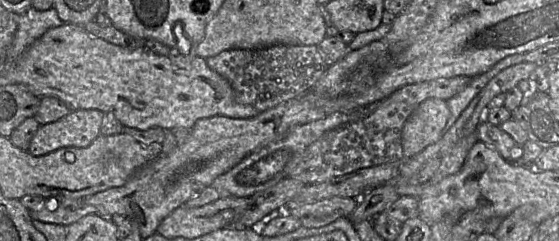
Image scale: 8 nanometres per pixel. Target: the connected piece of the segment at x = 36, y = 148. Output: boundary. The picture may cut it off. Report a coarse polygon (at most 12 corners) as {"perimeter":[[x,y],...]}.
{"perimeter":[[76,110],[40,125],[28,152],[44,156],[87,147],[101,135],[105,114]]}

